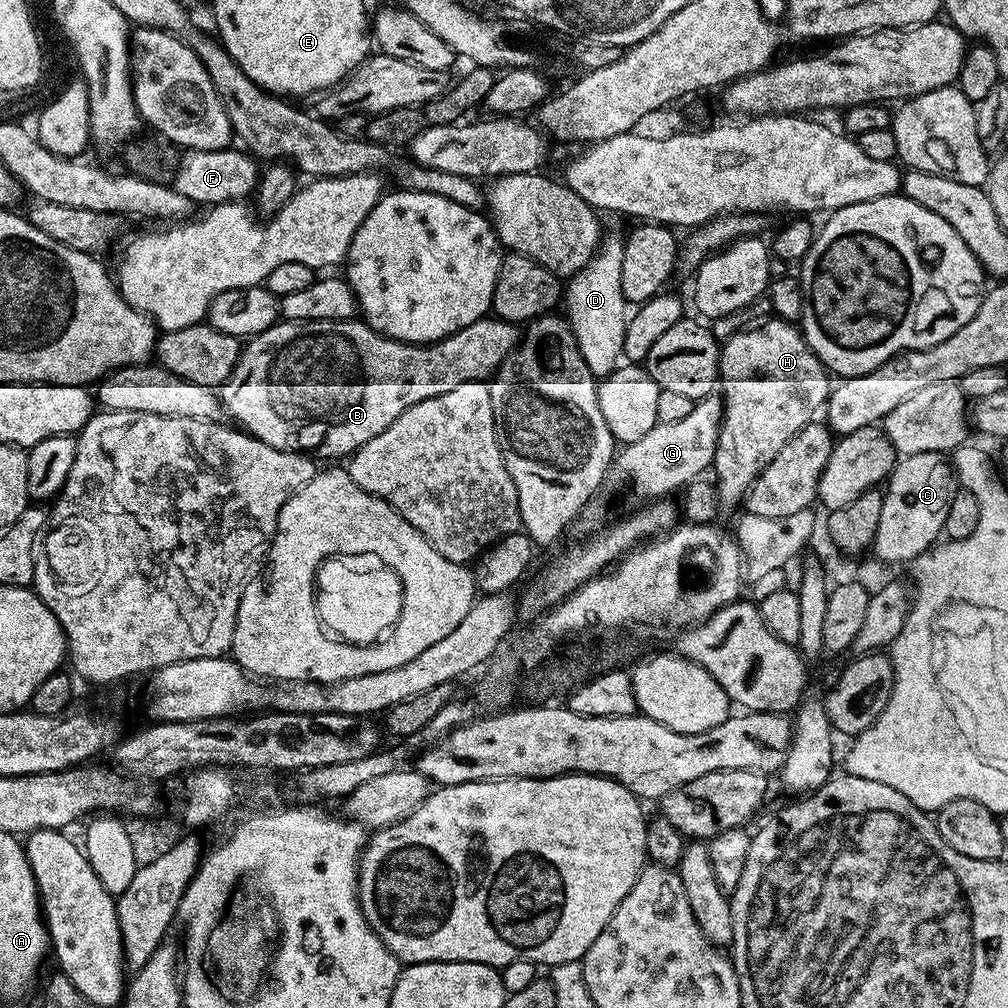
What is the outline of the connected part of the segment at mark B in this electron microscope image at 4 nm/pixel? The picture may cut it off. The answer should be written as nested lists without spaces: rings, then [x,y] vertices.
[[[360,318],[351,320],[284,320],[271,324],[269,328],[262,330],[262,334],[251,337],[243,345],[234,370],[230,374],[230,378],[226,378],[226,382],[220,385],[218,395],[220,401],[224,403],[225,413],[229,417],[233,416],[237,420],[233,421],[248,435],[256,436],[262,442],[266,442],[266,446],[305,454],[311,453],[313,451],[311,448],[320,448],[320,452],[324,456],[348,458],[363,444],[370,442],[370,438],[382,434],[382,430],[386,430],[386,426],[390,426],[390,422],[394,422],[394,418],[398,418],[410,406],[418,406],[418,402],[426,402],[426,398],[438,398],[438,394],[447,394],[450,390],[454,390],[454,386],[462,386],[462,382],[487,381],[489,378],[495,377],[497,370],[504,365],[504,359],[518,347],[521,339],[522,332],[517,325],[499,318],[485,318],[478,322],[470,322],[470,326],[450,334],[445,340],[439,340],[437,344],[403,344],[401,340],[392,340],[388,336],[378,334]]]

